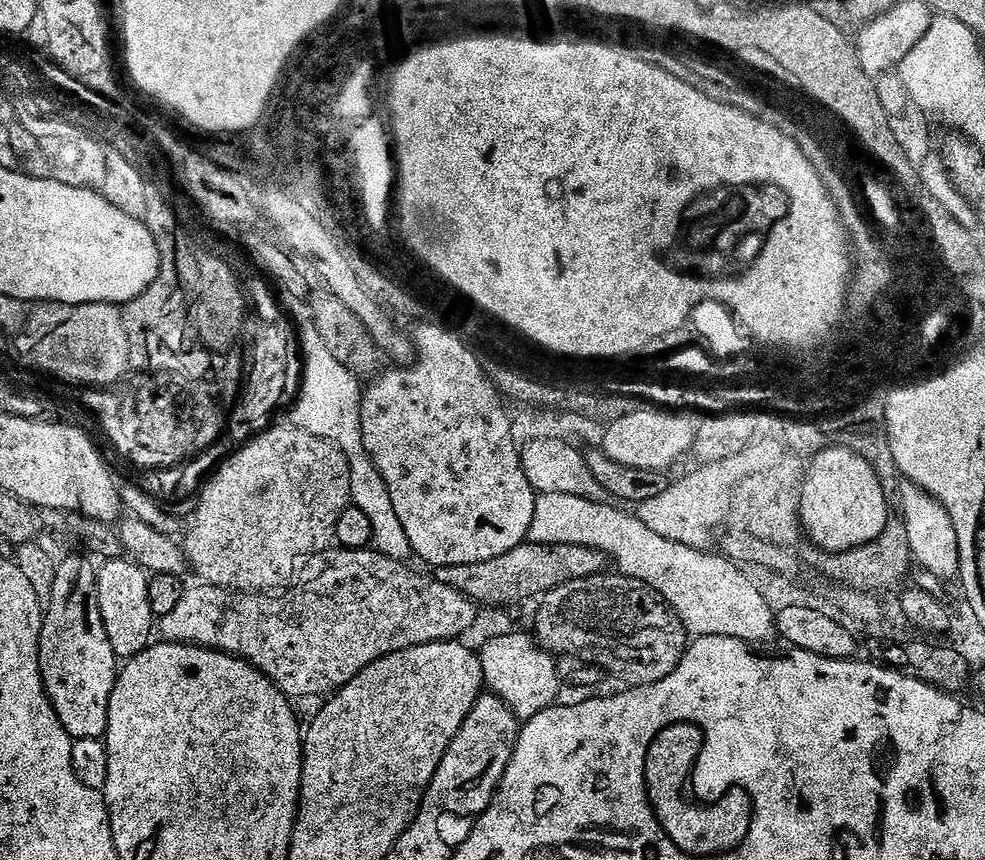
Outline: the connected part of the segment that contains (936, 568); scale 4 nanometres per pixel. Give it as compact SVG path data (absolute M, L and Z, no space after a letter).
M909 482L899 484L894 494L894 504L899 515L905 517L913 561L942 582L955 581L960 575L958 534L947 510L932 496Z

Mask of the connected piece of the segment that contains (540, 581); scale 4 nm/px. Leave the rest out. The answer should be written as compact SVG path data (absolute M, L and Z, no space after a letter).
M525 542L519 544L514 550L500 555L498 558L490 560L494 564L494 580L492 580L492 600L496 600L493 609L508 610L511 609L510 600L520 600L532 598L537 592L542 592L546 588L555 588L570 582L584 580L603 573L606 557L603 552L594 548L581 548L579 544L557 544L555 546L545 546L540 542Z

